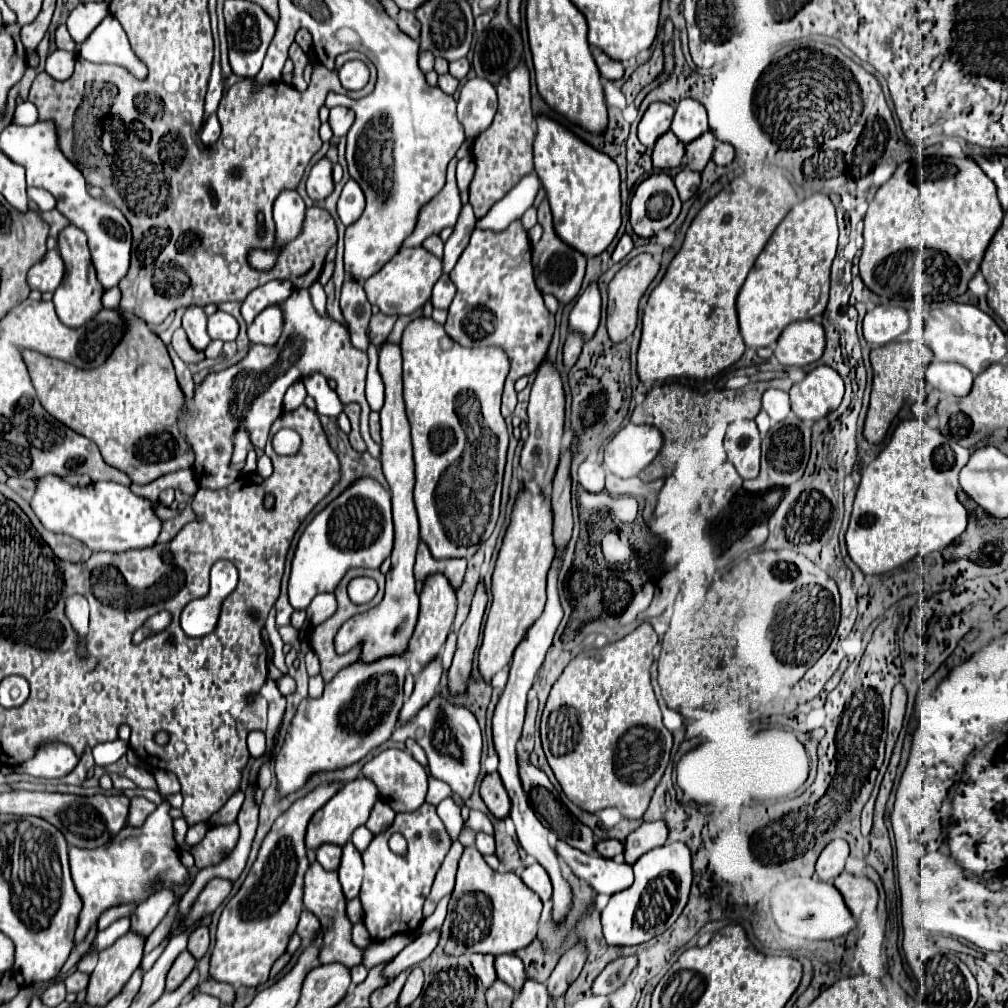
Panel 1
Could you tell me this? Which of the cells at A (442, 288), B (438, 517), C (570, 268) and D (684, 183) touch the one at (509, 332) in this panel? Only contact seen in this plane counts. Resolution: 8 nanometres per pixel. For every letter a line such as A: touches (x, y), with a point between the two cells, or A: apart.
A: touches (454, 290)
B: touches (486, 346)
C: touches (534, 273)
D: apart

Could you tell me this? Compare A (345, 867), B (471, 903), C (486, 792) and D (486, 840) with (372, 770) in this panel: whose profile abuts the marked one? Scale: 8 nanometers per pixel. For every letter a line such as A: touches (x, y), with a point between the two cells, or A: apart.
A: apart
B: apart
C: apart
D: apart

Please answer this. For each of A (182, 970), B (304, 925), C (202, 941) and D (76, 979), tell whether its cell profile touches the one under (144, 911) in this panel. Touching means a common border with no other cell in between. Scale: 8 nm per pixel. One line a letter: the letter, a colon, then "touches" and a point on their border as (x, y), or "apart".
A: apart
B: apart
C: apart
D: apart

